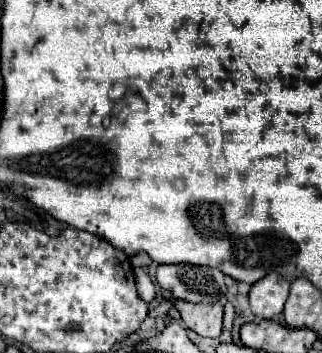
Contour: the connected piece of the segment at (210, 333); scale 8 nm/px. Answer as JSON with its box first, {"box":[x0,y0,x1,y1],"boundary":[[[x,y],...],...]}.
{"box":[173,301,223,337],"boundary":[[[173,301],[187,329],[195,331],[201,337],[219,337],[223,327],[223,305],[221,303],[189,303],[189,301]]]}

